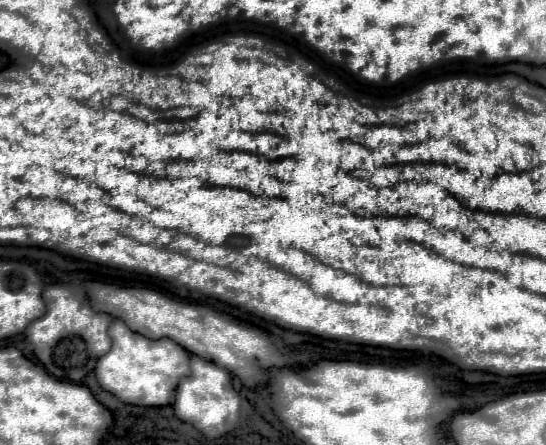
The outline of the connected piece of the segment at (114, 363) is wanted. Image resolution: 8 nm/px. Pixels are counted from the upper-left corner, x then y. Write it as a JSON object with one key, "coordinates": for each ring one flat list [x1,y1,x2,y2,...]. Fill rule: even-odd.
{"coordinates":[[115,319,109,325,109,337,113,327,113,345,97,361,95,377,101,389,113,393,119,401,139,407,165,407,181,377,189,375,189,353,177,347,171,339,147,339,133,333,125,323]]}

